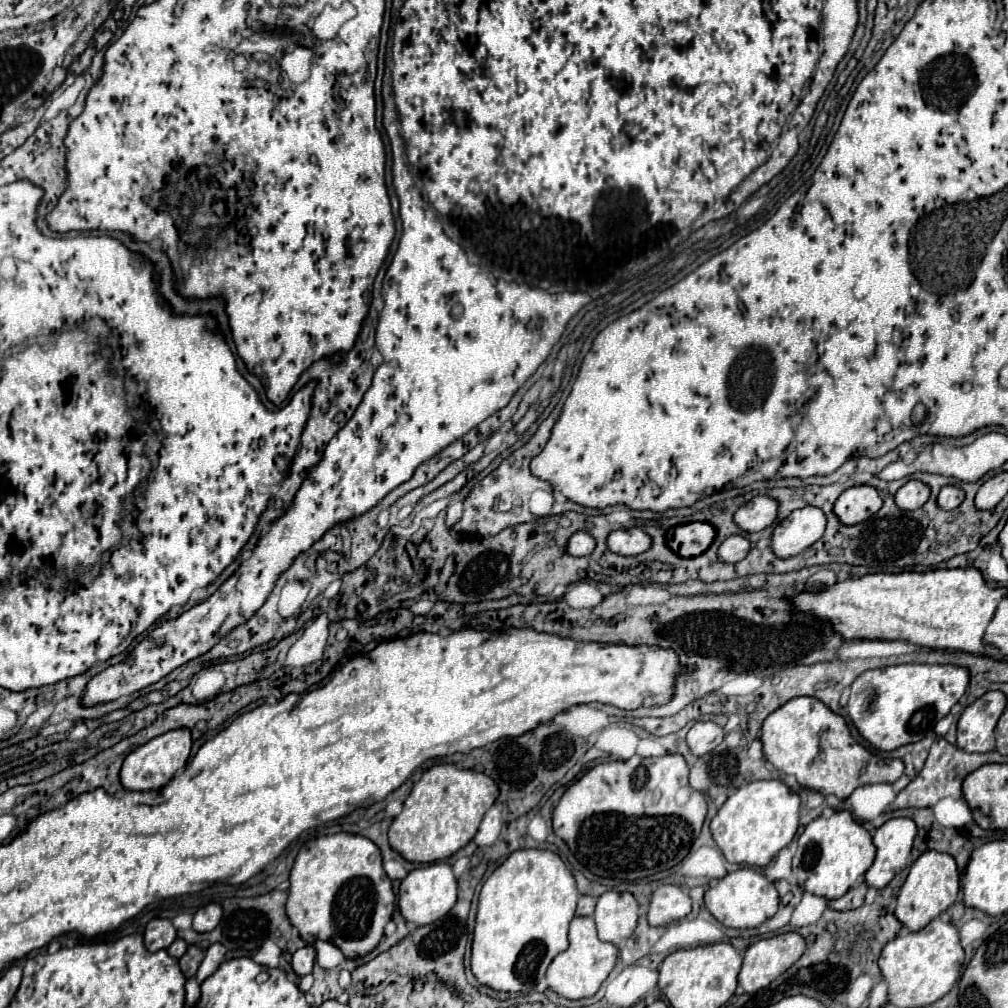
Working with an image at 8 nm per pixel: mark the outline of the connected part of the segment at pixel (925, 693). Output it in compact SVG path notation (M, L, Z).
M899 664L899 666L887 666L887 668L867 670L865 674L861 674L861 676L851 684L851 698L849 698L847 710L849 710L849 716L851 716L853 724L857 726L857 730L861 732L861 736L863 736L869 744L873 744L873 746L879 748L879 750L891 752L891 750L897 750L897 748L901 748L901 746L905 746L905 744L919 742L921 738L925 738L925 736L935 728L933 724L939 722L941 718L945 718L945 716L949 714L949 710L959 702L959 698L961 698L961 696L965 694L965 690L967 690L967 686L969 686L969 670L963 668L963 666L953 666L953 664Z

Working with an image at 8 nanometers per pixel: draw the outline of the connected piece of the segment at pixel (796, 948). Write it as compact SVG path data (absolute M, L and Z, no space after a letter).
M785 932L773 938L763 938L751 944L743 956L739 984L753 994L769 986L805 952L805 940L797 932Z

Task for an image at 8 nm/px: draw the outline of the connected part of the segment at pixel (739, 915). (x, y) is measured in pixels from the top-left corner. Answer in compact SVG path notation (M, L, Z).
M741 868L723 876L717 886L711 886L705 892L705 906L715 916L717 922L729 928L755 928L767 918L777 912L779 896L775 884L769 882L759 870L755 868Z

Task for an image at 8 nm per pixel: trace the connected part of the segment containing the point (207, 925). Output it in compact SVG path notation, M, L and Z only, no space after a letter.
M207 904L207 906L199 908L193 916L193 930L211 932L219 924L221 914L223 914L223 910L219 904Z

